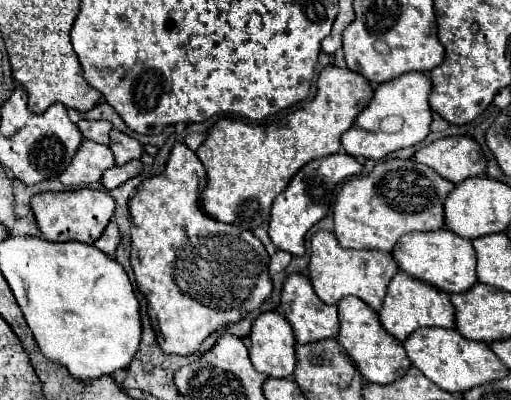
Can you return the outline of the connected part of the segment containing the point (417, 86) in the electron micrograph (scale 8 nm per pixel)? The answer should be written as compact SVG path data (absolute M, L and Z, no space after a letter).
M407 72L379 84L373 92L369 106L355 118L355 124L347 132L343 132L343 150L351 156L383 160L395 150L423 142L429 134L429 124L433 120L433 112L429 108L429 90L431 80L423 72Z

